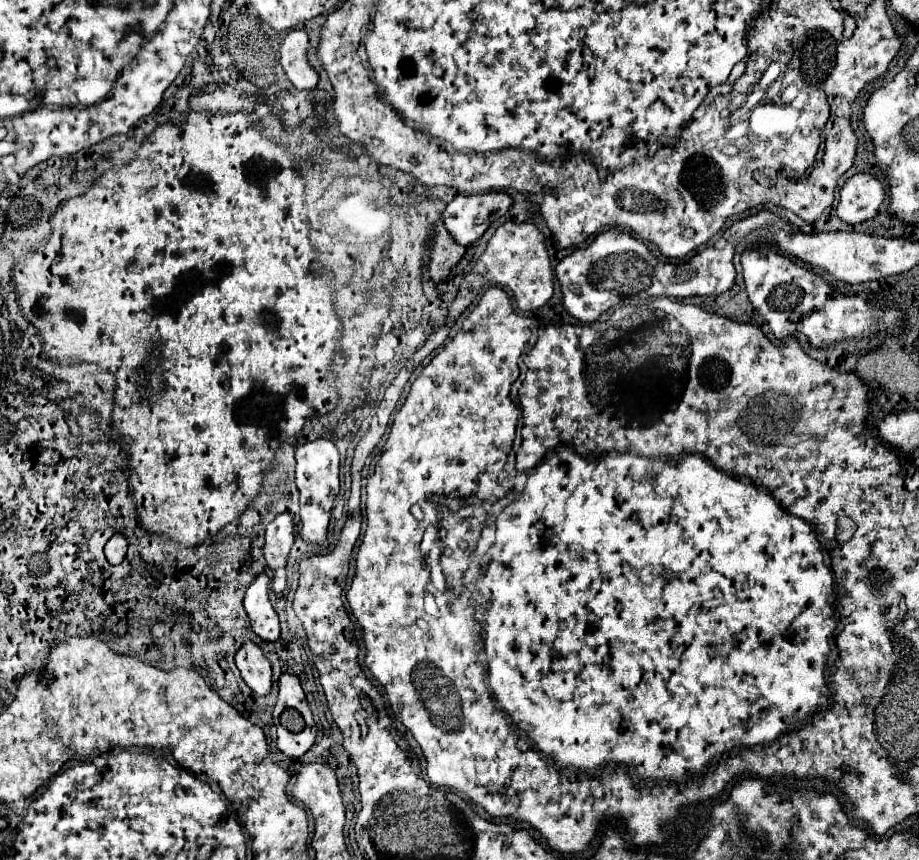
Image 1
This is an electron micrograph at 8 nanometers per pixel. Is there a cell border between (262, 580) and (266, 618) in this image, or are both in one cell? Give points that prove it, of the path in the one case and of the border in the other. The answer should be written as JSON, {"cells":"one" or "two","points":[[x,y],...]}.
{"cells":"one","points":[[261,601]]}

